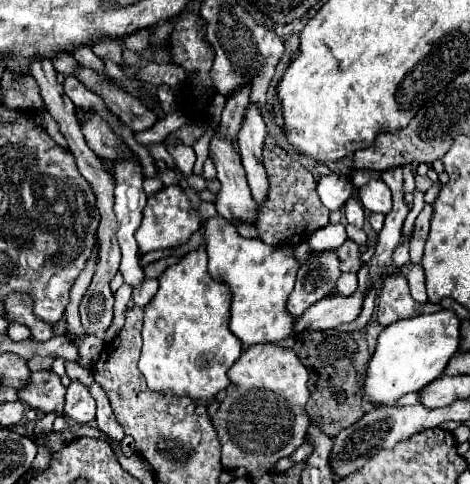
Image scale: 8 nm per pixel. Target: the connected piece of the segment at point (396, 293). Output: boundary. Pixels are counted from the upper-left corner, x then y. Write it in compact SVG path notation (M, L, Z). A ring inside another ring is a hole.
M401 276L385 278L383 290L379 296L379 324L381 326L389 326L395 320L411 318L415 314L431 314L437 310L441 310L441 304L415 302L409 294L409 286L405 278Z

